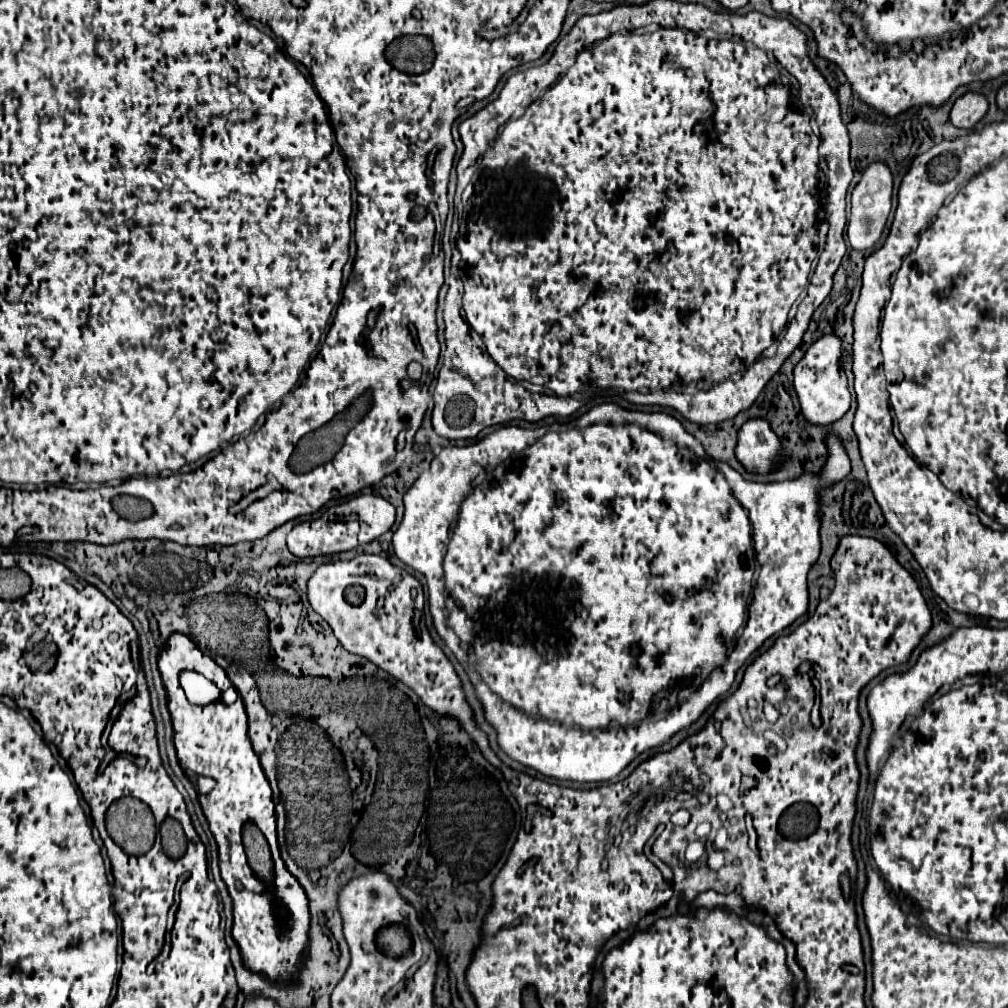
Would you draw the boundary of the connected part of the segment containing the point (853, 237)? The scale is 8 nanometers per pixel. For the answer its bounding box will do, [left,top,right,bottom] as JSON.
[848,163,892,251]

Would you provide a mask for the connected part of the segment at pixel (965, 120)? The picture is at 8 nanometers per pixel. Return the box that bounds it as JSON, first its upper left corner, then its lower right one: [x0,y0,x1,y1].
[950,93,988,129]

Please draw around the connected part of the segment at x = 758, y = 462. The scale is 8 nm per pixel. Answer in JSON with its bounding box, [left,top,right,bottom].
[736,419,780,473]

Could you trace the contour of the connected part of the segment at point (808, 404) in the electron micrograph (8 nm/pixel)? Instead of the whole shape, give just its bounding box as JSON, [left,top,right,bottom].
[794,335,850,427]

